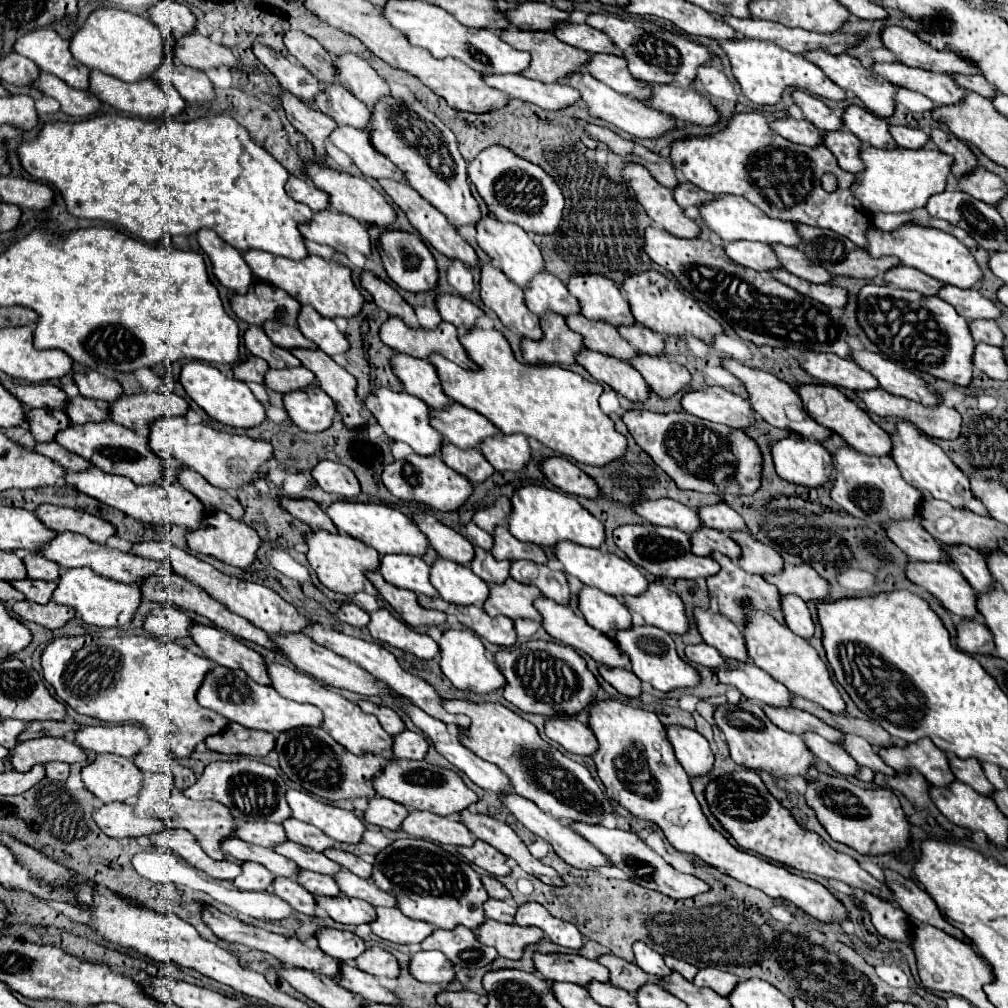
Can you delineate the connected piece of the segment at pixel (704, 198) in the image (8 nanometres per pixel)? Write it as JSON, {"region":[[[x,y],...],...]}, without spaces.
{"region":[[[689,182],[679,184],[673,192],[675,192],[675,200],[677,200],[677,204],[683,206],[683,208],[689,208],[689,206],[699,208],[699,206],[703,206],[705,202],[709,202],[709,200],[715,198],[713,194],[709,194],[709,192],[701,190],[701,188],[697,188],[695,184],[689,184]]]}

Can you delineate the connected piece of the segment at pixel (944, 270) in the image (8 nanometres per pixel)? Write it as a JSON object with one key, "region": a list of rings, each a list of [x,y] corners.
{"region":[[[909,224],[909,226],[901,226],[899,230],[891,232],[891,234],[875,228],[875,230],[869,230],[867,236],[869,236],[867,252],[871,256],[877,256],[877,258],[879,256],[895,256],[905,266],[917,268],[917,270],[921,270],[945,284],[953,284],[957,288],[975,288],[983,280],[983,272],[981,272],[979,264],[975,262],[973,254],[969,252],[969,248],[949,232]]]}

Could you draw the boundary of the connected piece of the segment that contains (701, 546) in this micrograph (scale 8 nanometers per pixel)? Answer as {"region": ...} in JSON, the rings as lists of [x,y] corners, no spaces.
{"region":[[[701,526],[699,530],[691,532],[689,540],[691,540],[691,552],[697,556],[709,556],[711,552],[717,550],[737,562],[737,556],[741,554],[739,546],[725,532],[719,532],[707,526]]]}

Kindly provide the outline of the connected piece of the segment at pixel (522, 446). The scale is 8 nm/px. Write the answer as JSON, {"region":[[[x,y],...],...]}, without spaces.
{"region":[[[497,432],[495,436],[483,440],[479,444],[479,450],[485,456],[485,460],[499,472],[521,470],[531,458],[531,448],[527,444],[527,438],[521,434]]]}

